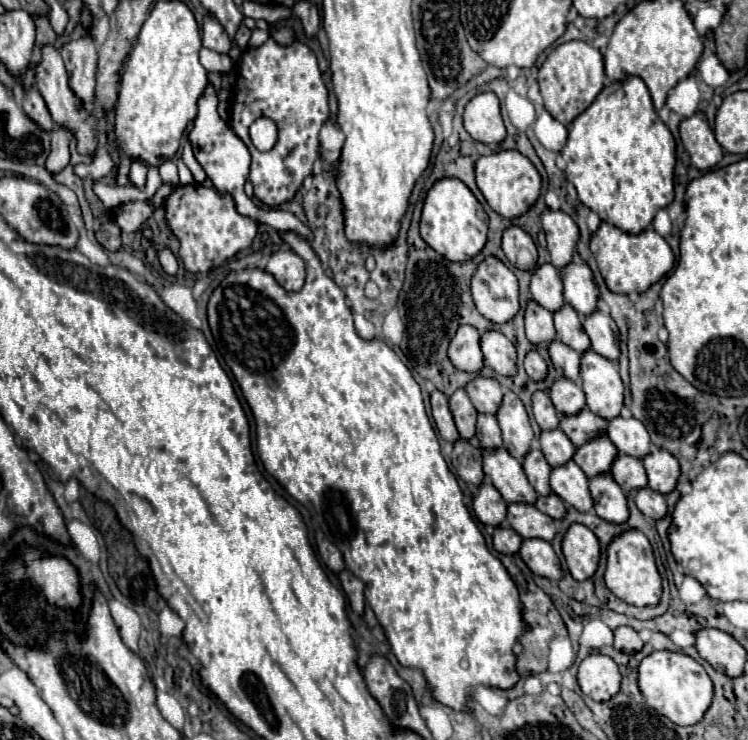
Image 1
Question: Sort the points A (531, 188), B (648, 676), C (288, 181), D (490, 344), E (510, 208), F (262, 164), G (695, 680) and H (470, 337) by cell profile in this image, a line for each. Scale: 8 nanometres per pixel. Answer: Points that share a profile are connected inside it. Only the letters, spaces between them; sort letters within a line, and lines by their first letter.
A E
B G
C F
D
H

